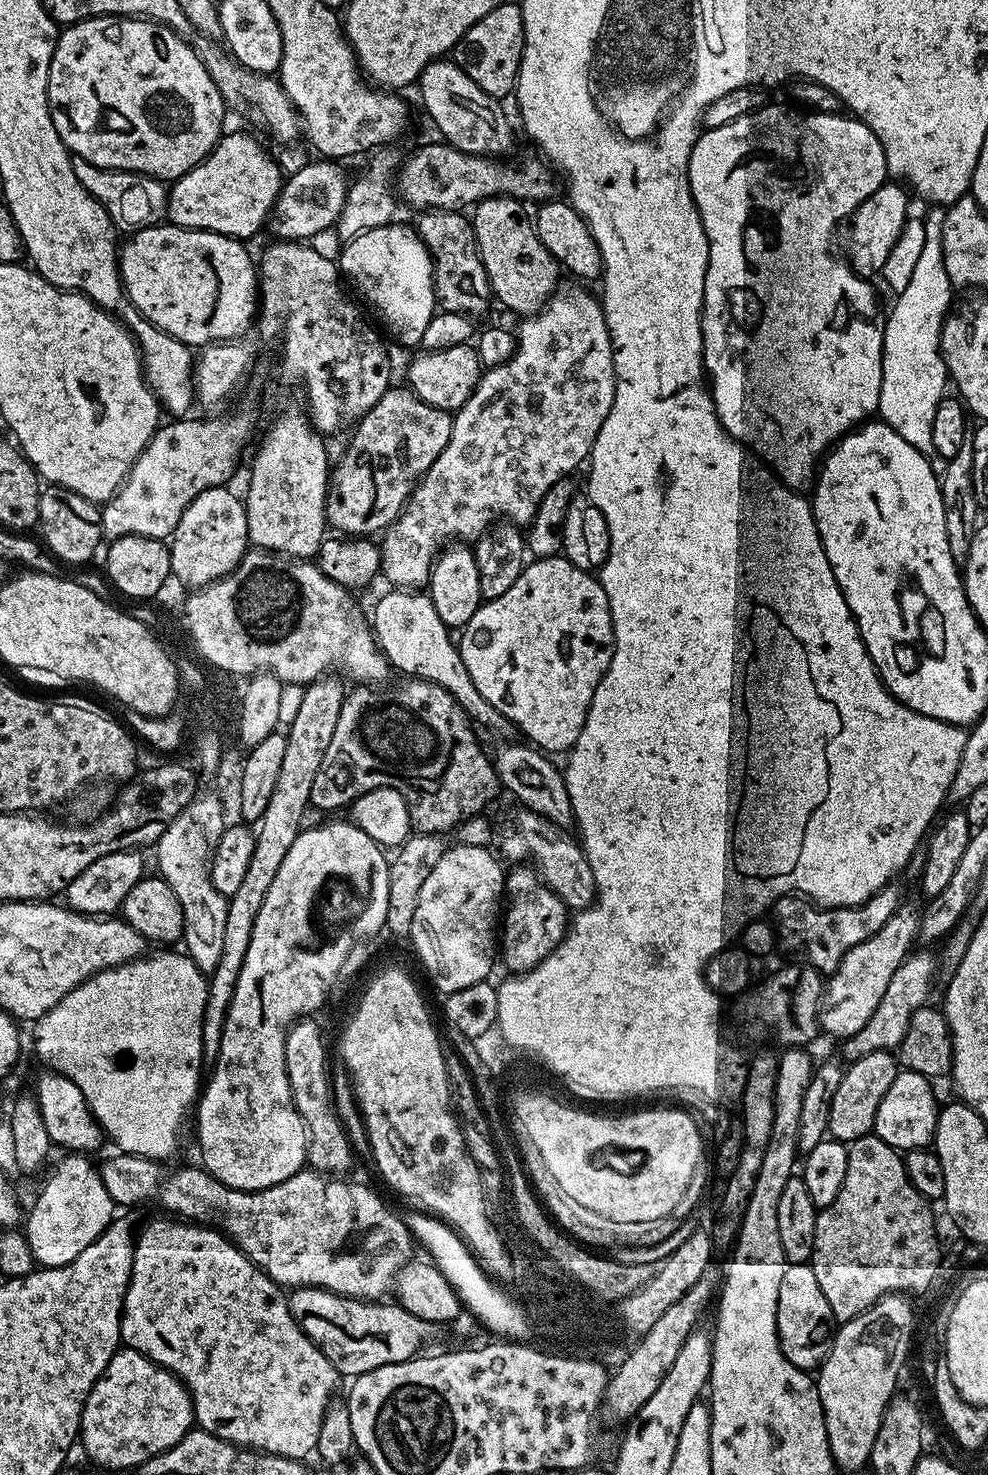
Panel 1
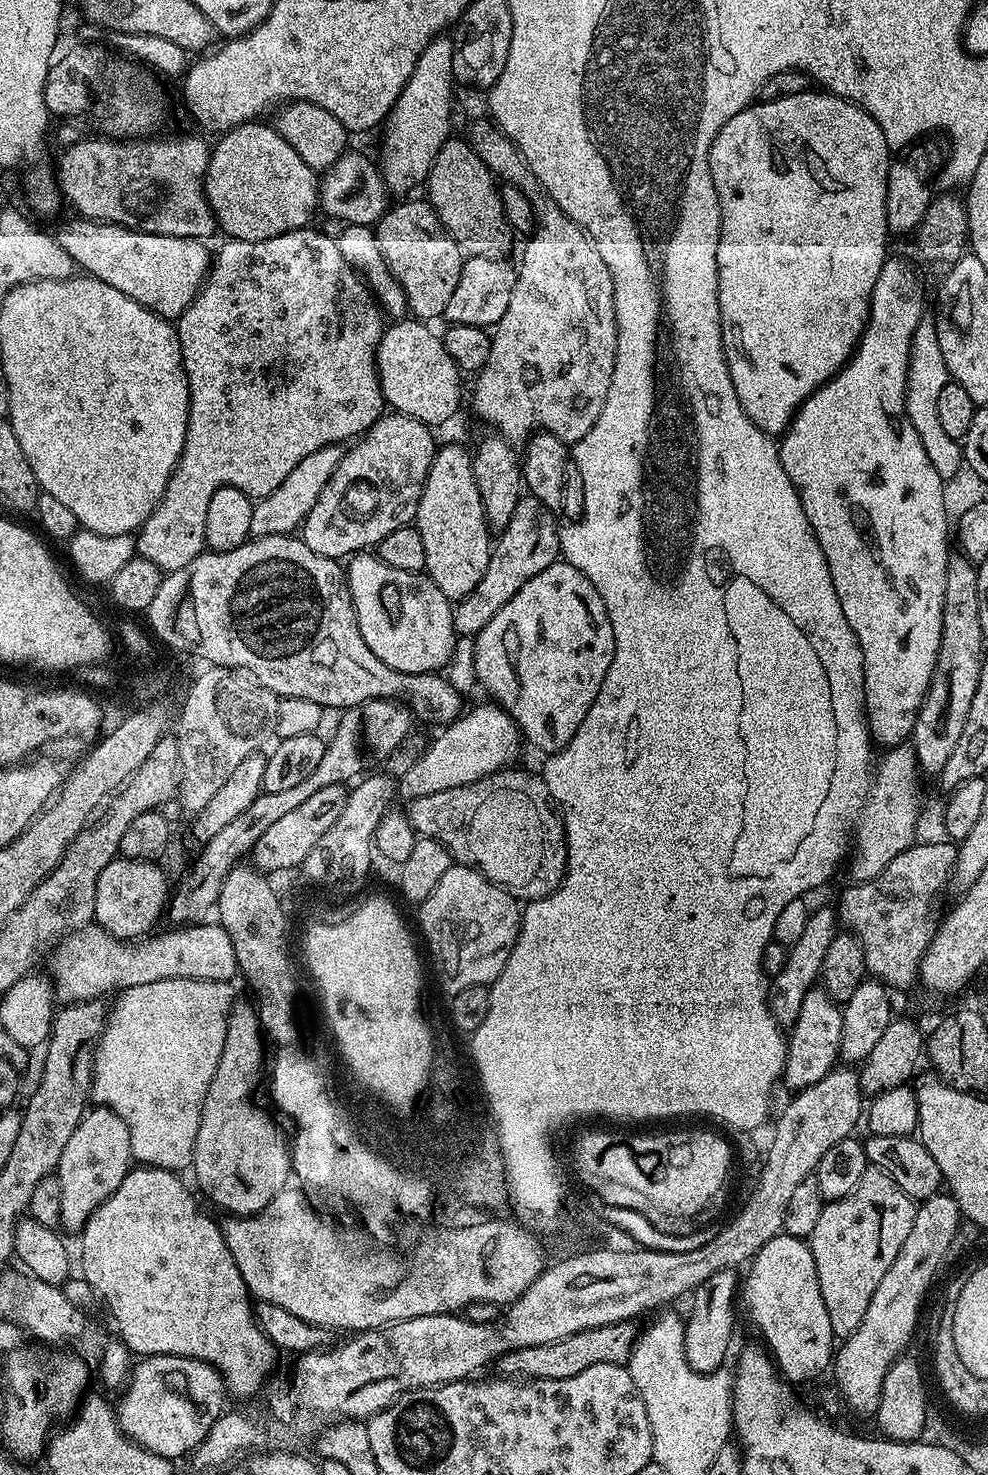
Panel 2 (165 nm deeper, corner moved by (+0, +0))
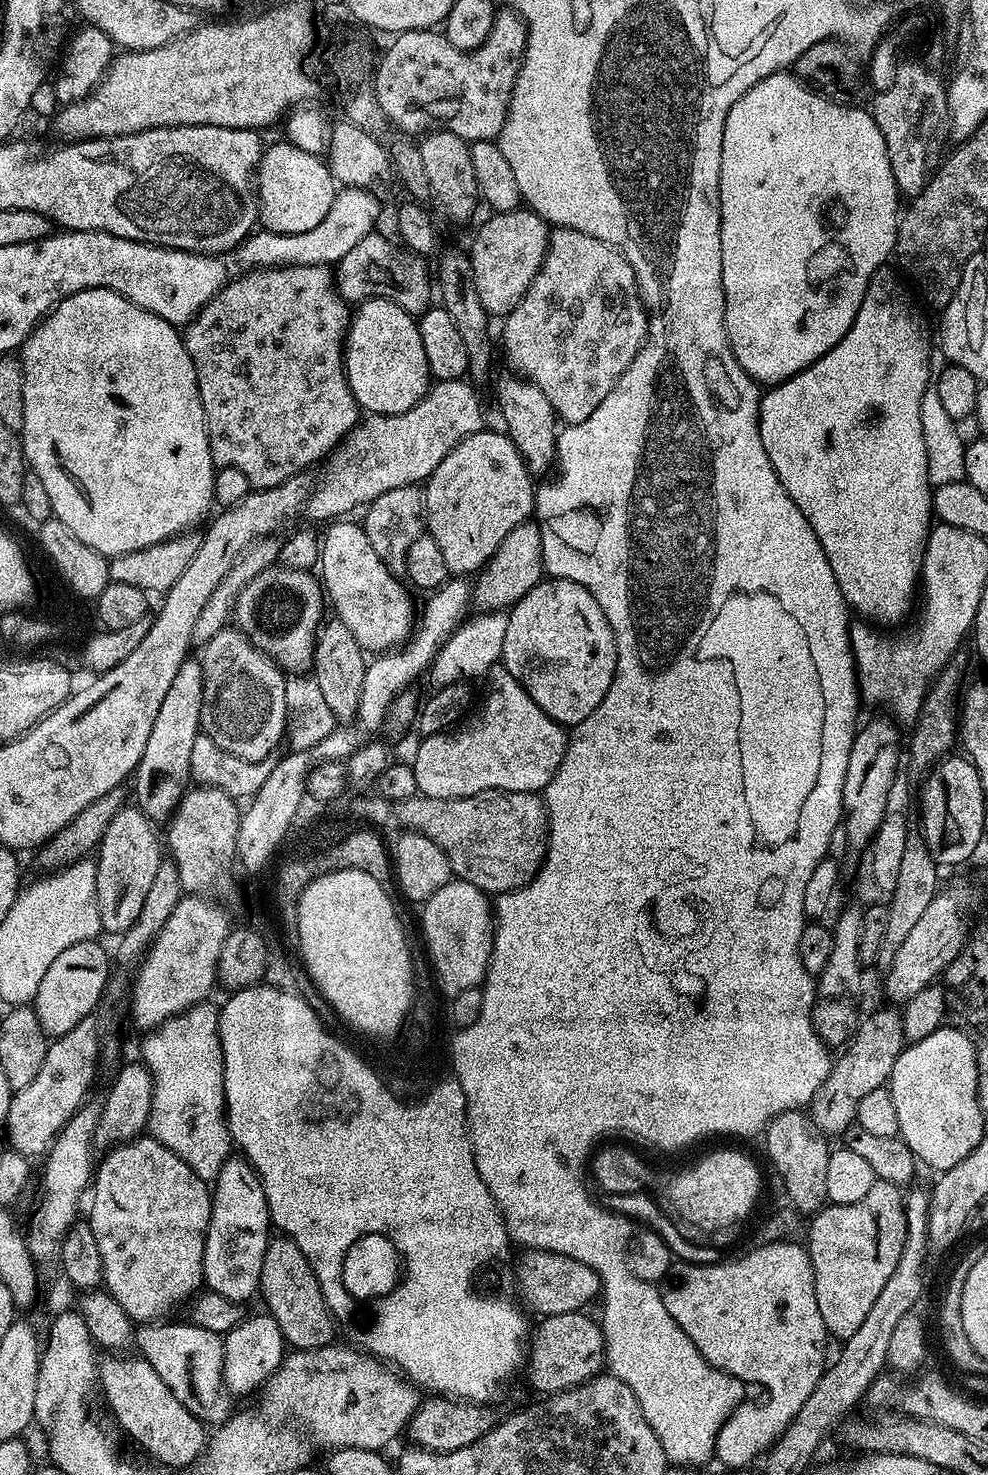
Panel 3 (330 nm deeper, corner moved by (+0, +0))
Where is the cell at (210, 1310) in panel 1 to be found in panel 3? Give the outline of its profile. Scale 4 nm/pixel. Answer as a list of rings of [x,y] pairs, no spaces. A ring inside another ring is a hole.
[[[150,1134],[109,1147],[104,1161],[99,1161],[90,1188],[92,1209],[86,1222],[94,1230],[98,1254],[102,1256],[103,1287],[109,1296],[136,1322],[156,1322],[175,1304],[183,1305],[201,1287],[204,1279],[204,1235],[212,1213],[209,1181],[198,1178],[174,1150],[162,1146]]]

